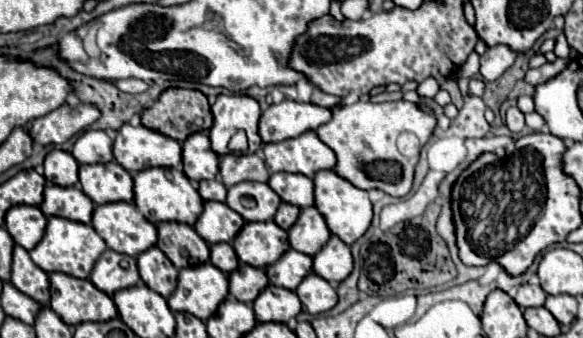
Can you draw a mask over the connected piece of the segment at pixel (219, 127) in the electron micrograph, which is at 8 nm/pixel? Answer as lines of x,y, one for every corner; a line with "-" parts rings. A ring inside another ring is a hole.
220,94
216,102
212,104
214,114
214,126
210,130
210,142
212,150
218,156
230,154
228,140
234,132
244,130
248,134
248,152
256,152
262,144
258,136
258,118
260,118
260,106
250,96
240,94

